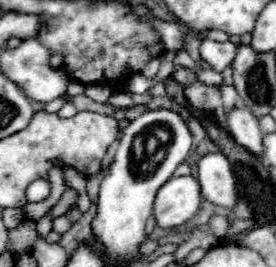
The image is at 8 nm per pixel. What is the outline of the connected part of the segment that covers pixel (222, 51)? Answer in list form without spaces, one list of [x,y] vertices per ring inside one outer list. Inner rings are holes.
[[[203,40],[199,46],[201,58],[211,64],[213,70],[223,72],[235,58],[237,46],[233,42],[213,42],[213,40]]]

